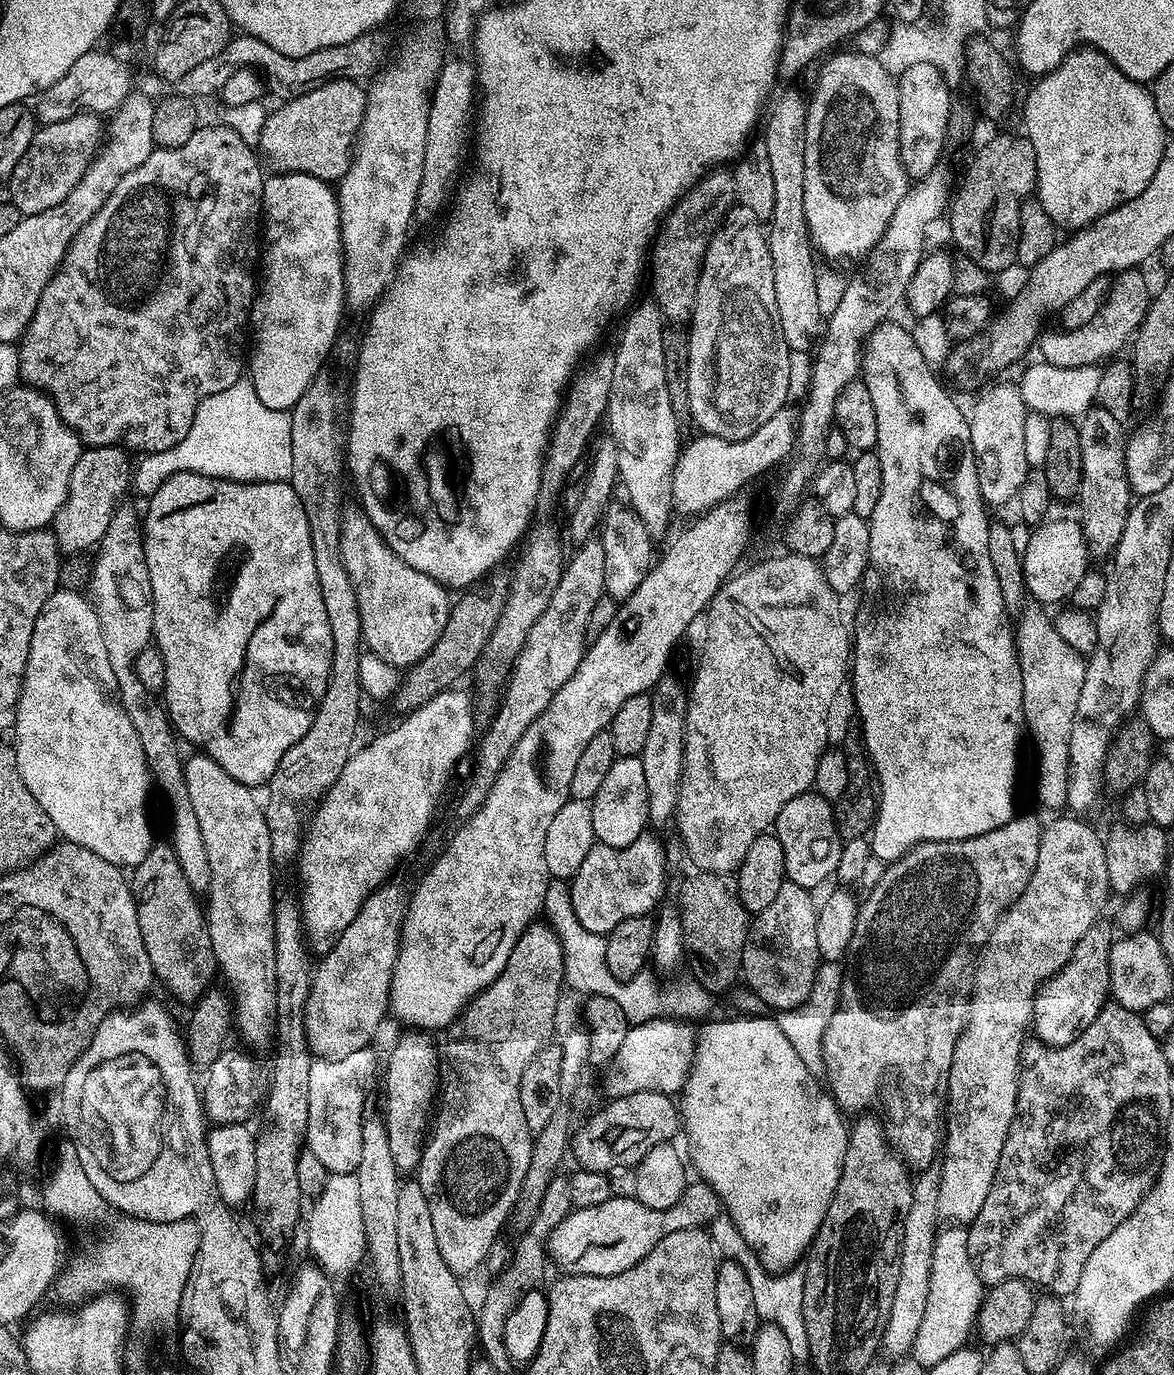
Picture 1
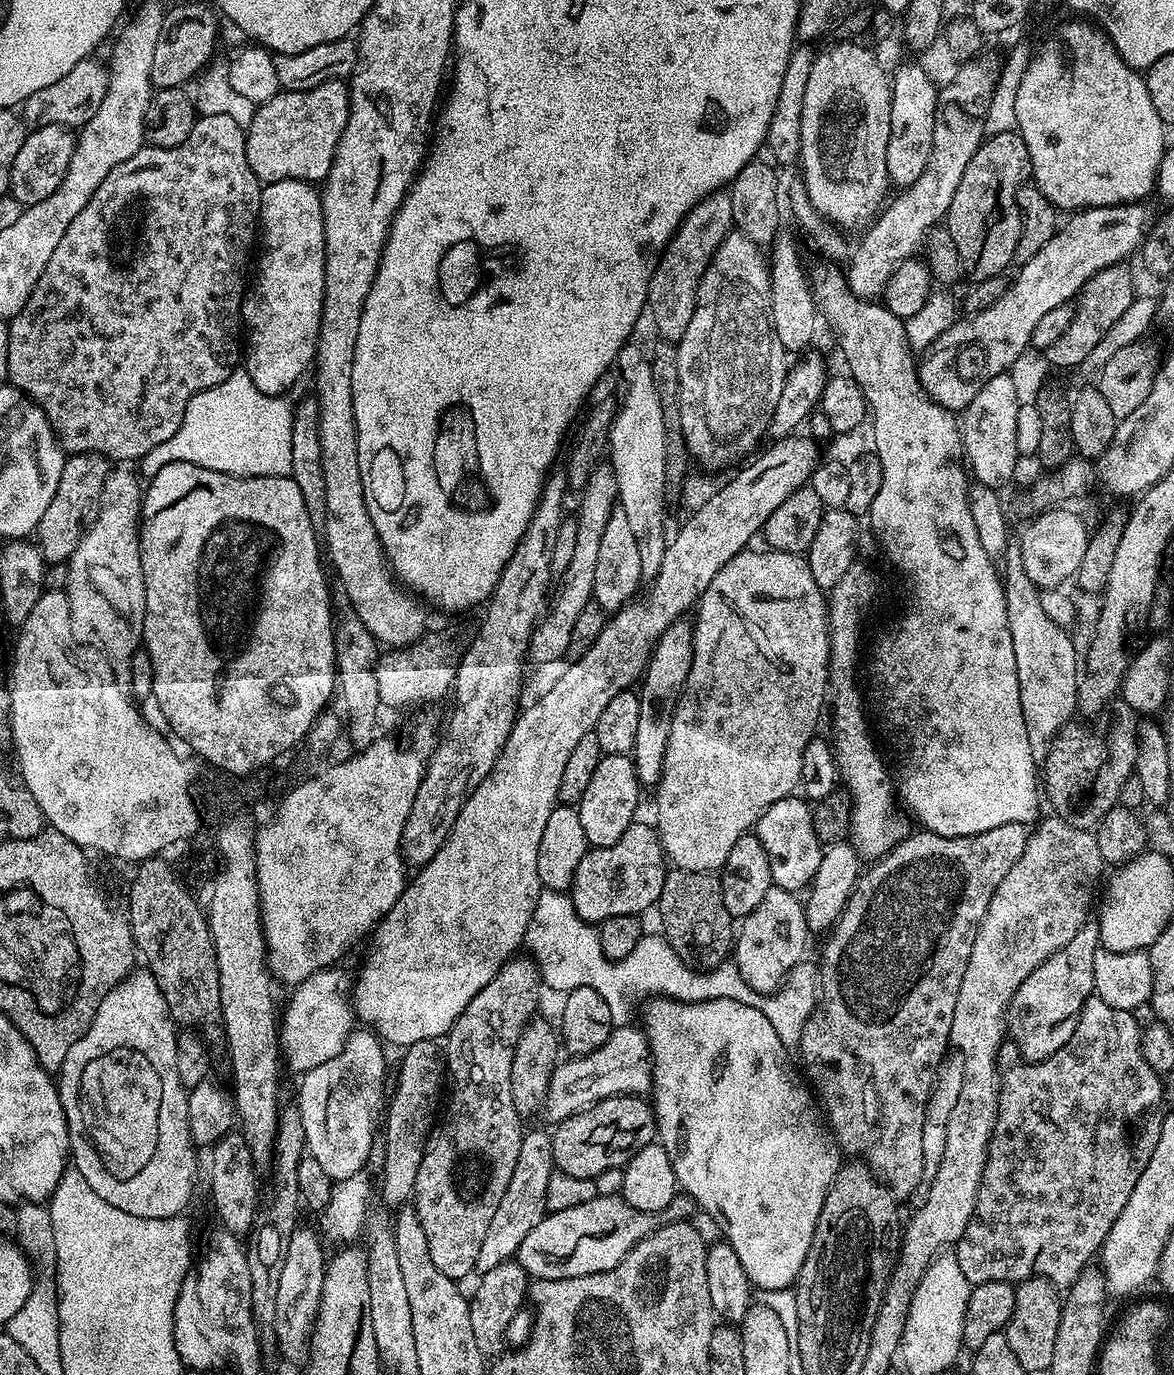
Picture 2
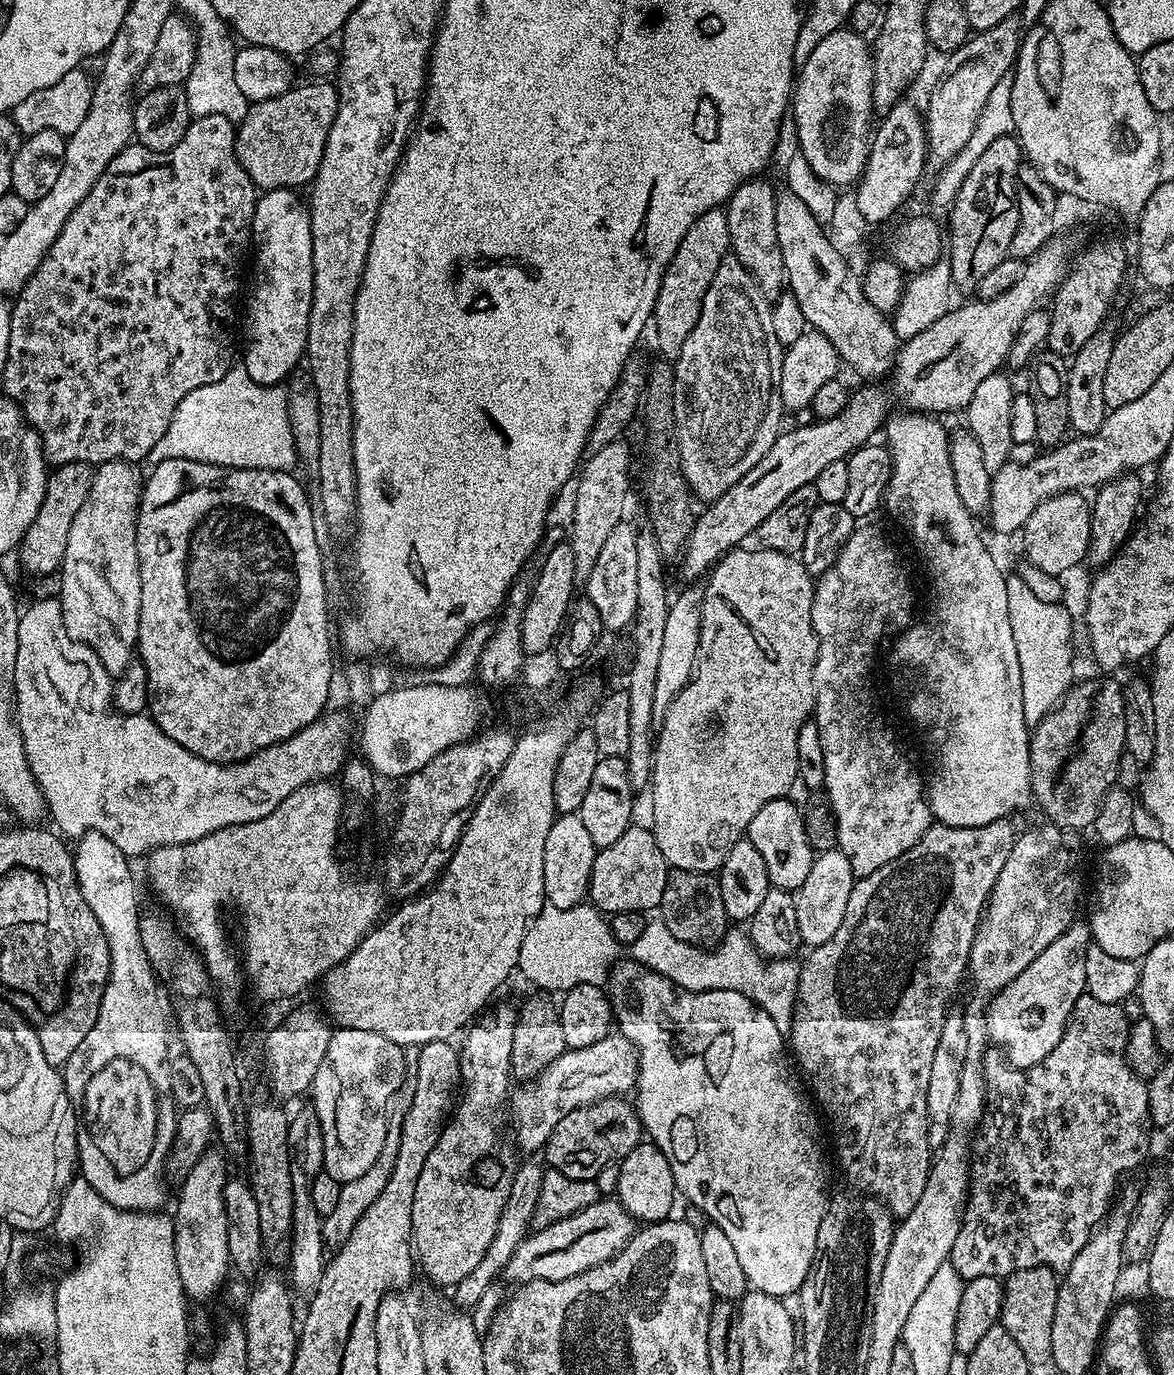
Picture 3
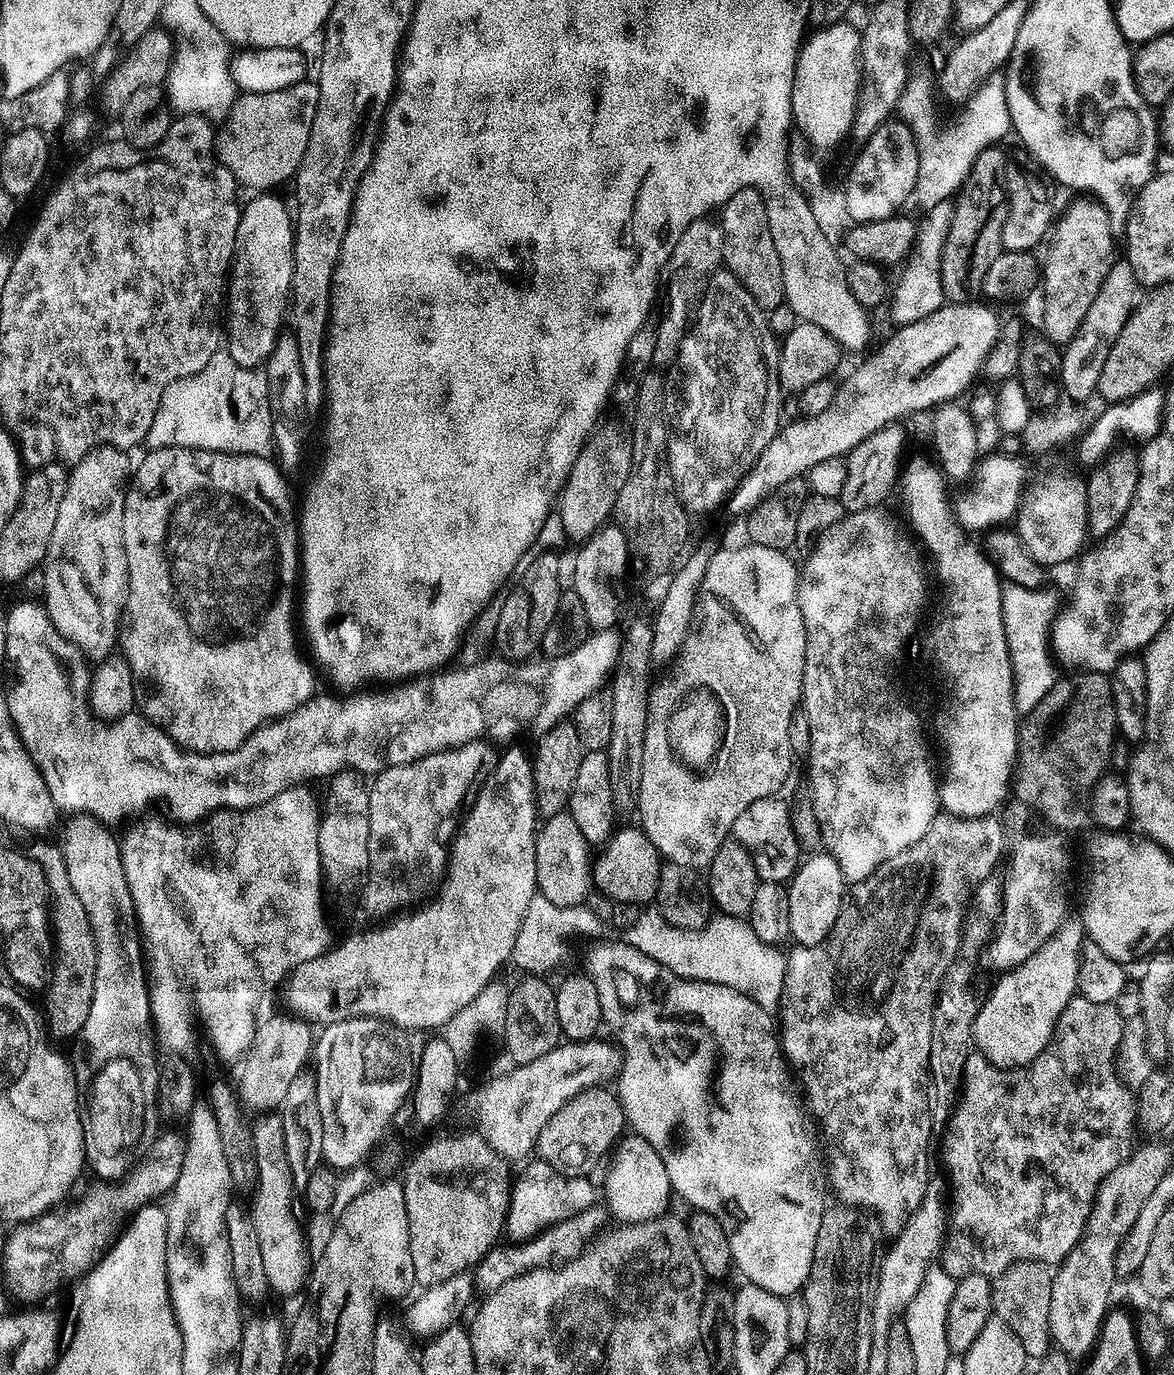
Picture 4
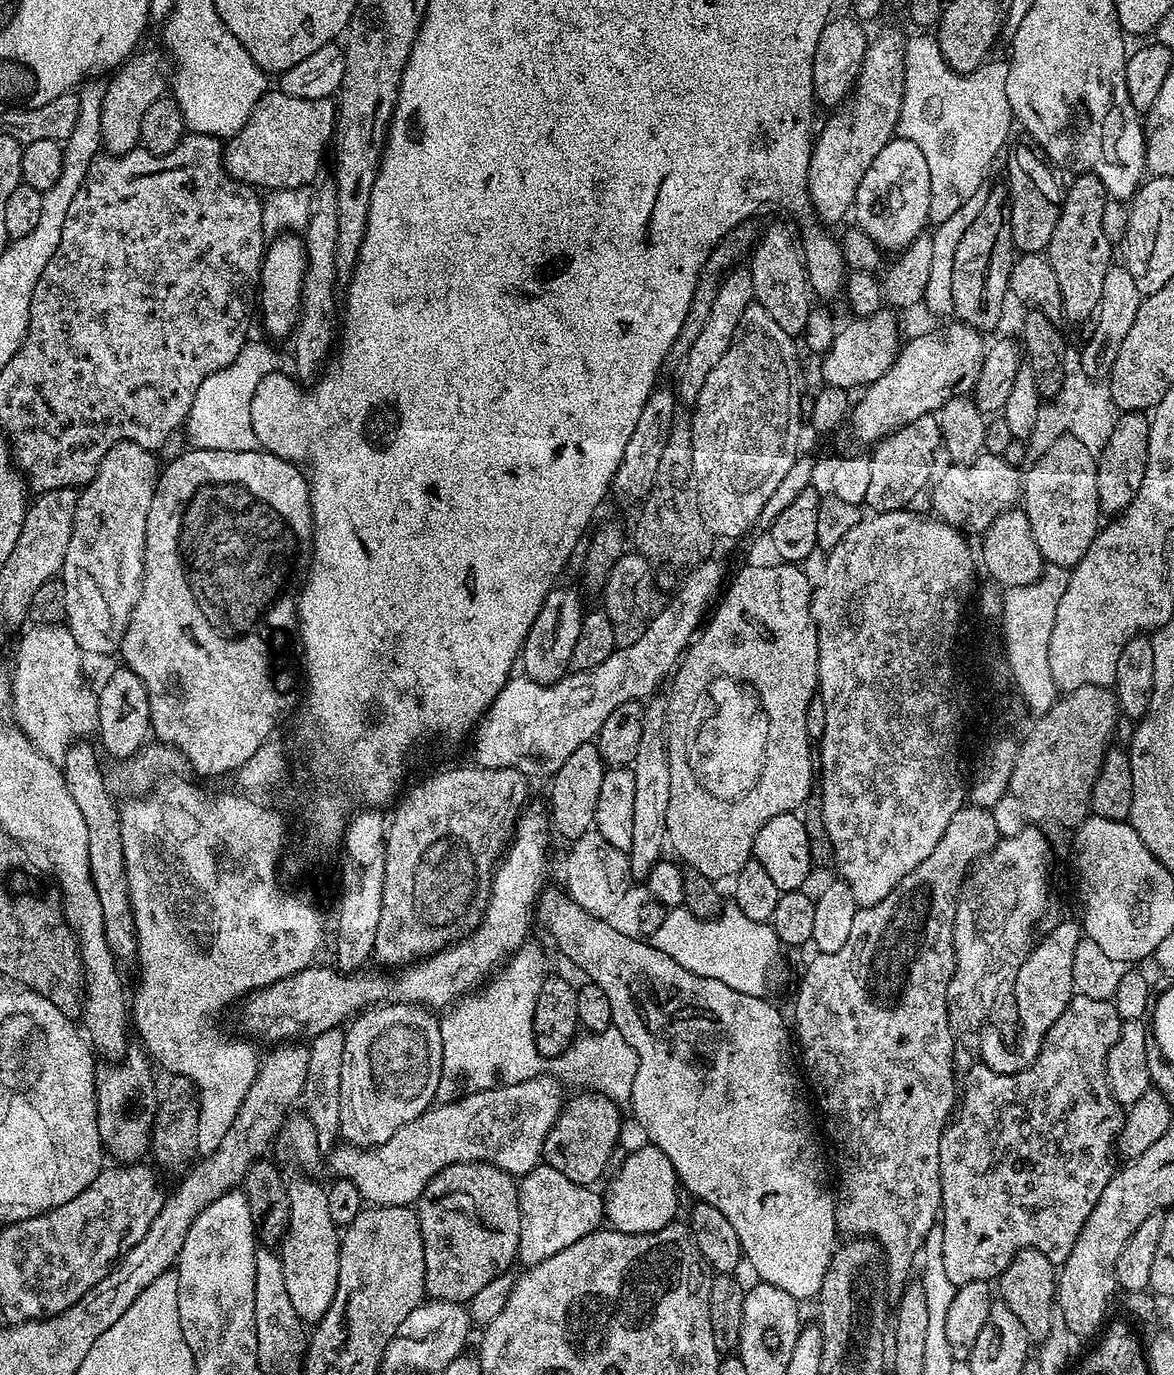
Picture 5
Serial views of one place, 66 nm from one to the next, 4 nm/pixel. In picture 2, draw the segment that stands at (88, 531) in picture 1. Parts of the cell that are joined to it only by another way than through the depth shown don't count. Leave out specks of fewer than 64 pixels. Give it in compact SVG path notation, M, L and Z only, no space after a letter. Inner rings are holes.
M72 454L65 459L62 478L58 482L58 490L54 490L54 498L50 498L50 506L46 506L46 514L42 514L40 525L35 530L35 535L40 536L38 547L49 565L63 564L74 554L78 542L84 537L86 521L90 514L95 513L100 507L105 481L110 476L108 467L110 467L109 461L95 454Z

